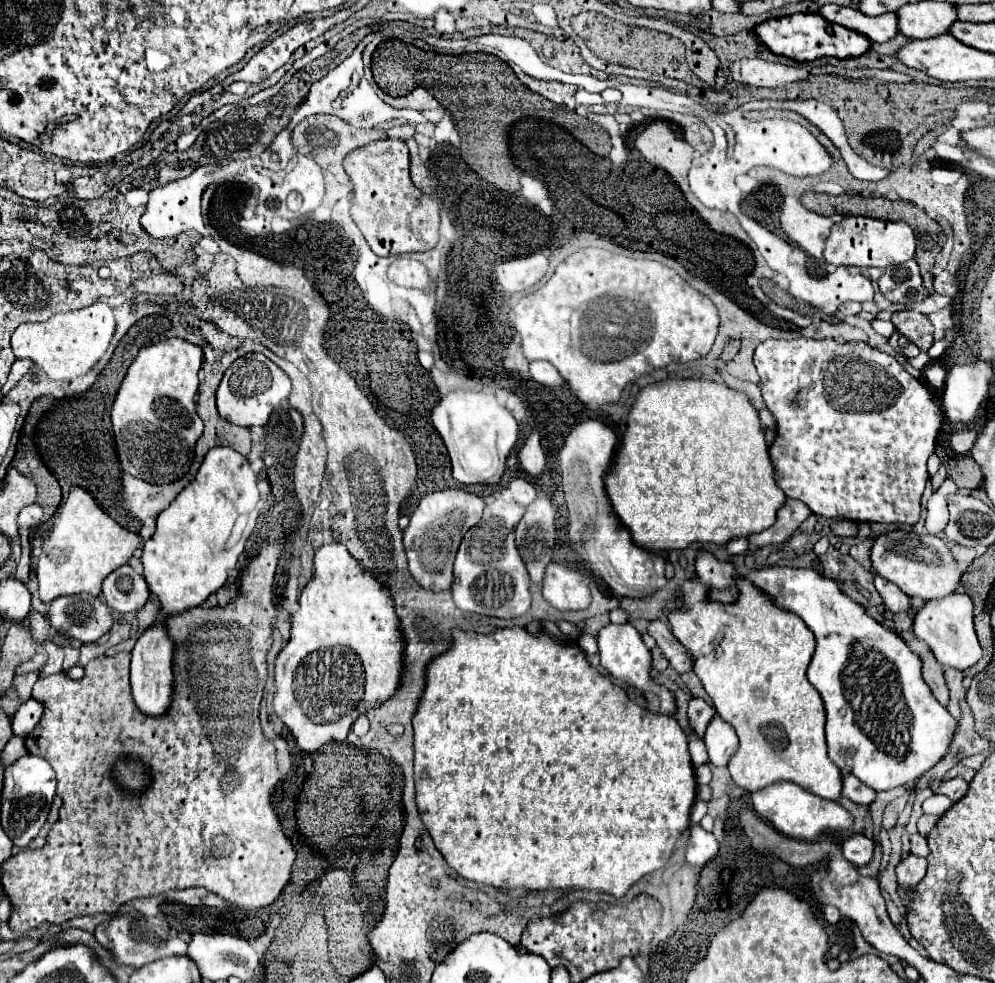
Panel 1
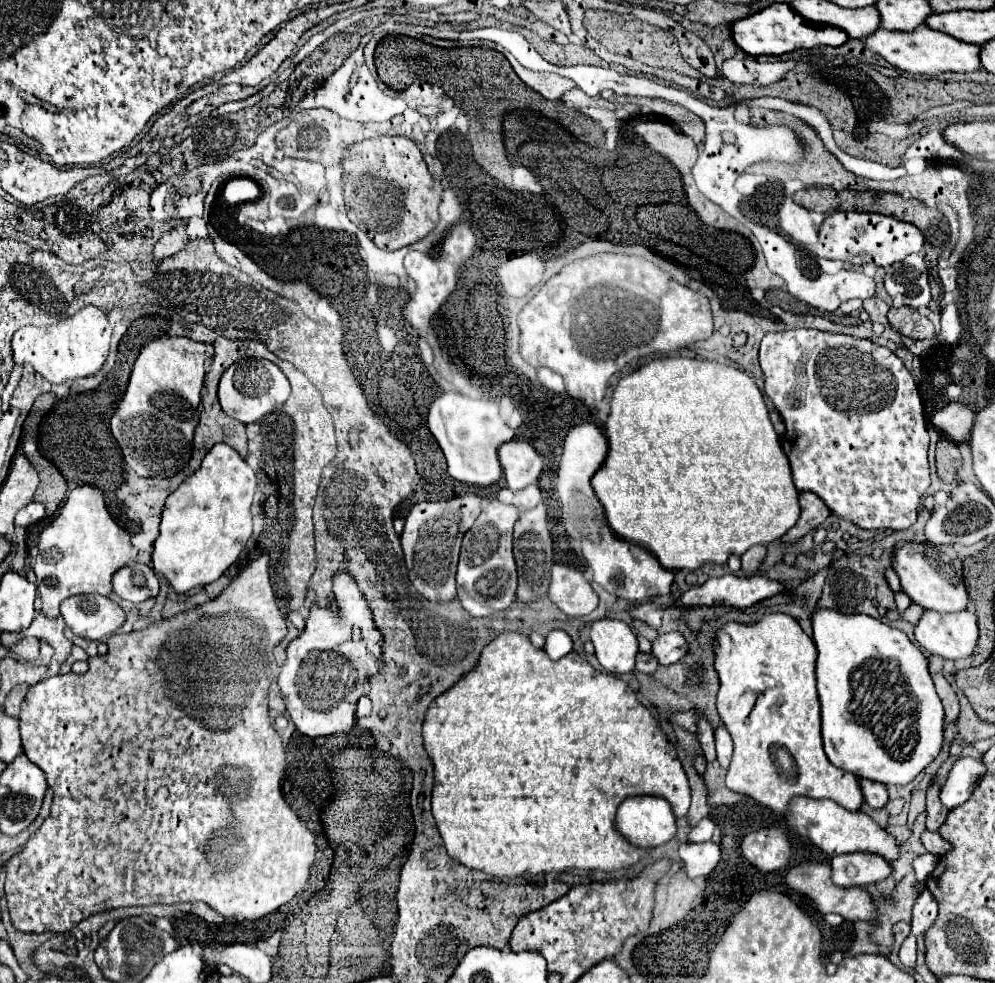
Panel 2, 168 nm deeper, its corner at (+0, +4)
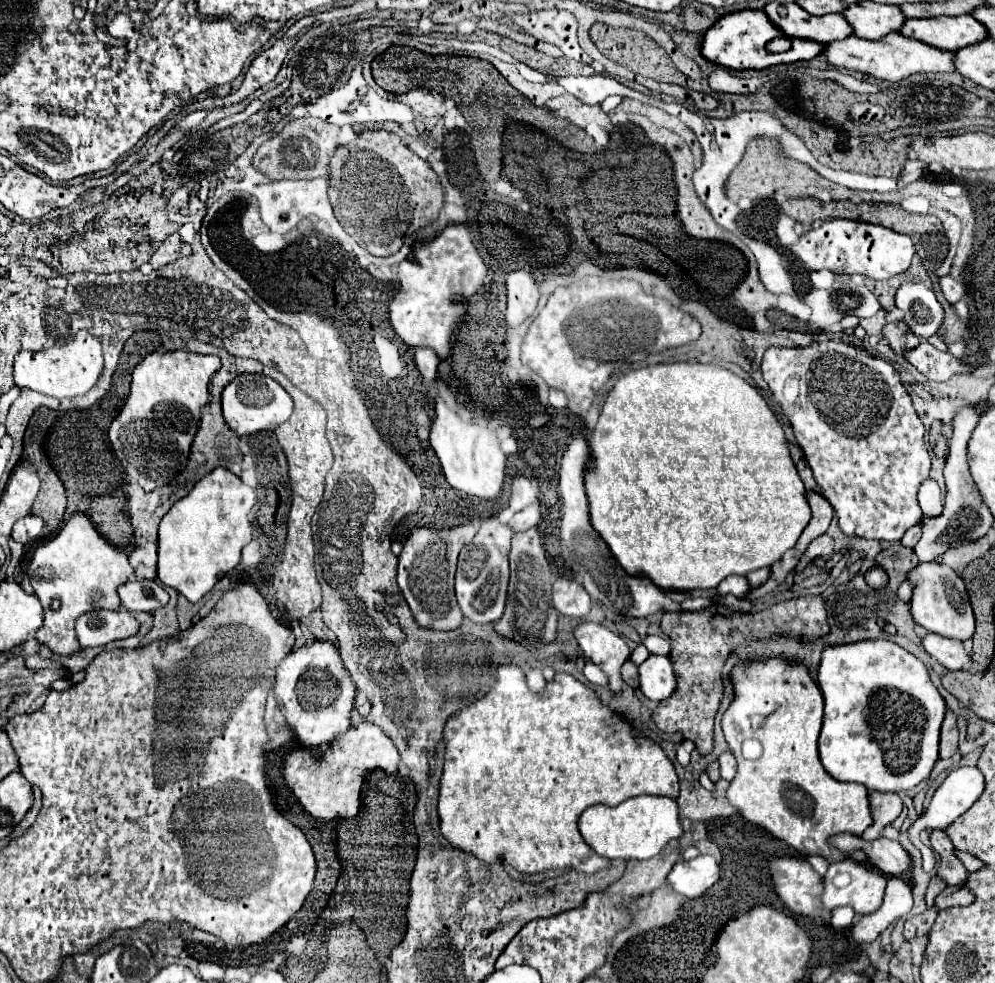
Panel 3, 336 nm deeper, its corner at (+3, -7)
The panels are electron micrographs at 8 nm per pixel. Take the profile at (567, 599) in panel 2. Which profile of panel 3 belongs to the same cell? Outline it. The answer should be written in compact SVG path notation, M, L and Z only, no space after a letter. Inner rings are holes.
M556 579L552 585L552 603L560 615L584 619L590 613L590 595L586 589L570 579Z

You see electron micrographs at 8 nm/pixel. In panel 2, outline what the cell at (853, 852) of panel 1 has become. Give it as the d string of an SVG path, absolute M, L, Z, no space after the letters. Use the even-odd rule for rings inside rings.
M855 852L855 854L841 854L831 860L833 868L833 884L839 888L853 888L853 886L869 886L879 884L891 874L891 864L877 854L869 852Z

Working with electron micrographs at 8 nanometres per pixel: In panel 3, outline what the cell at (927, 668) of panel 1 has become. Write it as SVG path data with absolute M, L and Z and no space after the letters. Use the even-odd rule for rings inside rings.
M948 709L944 723L942 723L942 735L940 735L940 757L952 757L958 751L958 727L956 727L956 715Z

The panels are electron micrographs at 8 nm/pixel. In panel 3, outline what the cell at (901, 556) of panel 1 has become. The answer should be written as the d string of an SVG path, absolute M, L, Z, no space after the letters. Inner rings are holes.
M918 563L912 571L908 571L906 581L912 585L910 613L918 625L922 625L930 633L946 635L952 639L966 641L974 633L974 615L968 601L968 593L960 575L956 575L944 563Z

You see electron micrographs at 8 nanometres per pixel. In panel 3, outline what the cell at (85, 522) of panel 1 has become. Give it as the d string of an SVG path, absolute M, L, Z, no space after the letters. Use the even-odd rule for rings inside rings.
M84 511L72 513L50 541L36 547L28 567L34 595L44 607L44 623L36 633L36 639L60 655L80 651L74 619L94 609L118 609L120 599L116 589L126 583L132 573L134 569L128 563L128 555L114 549Z

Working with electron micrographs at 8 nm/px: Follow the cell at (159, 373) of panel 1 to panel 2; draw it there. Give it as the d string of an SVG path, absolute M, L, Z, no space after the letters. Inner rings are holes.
M159 338L149 342L135 360L127 392L119 402L115 414L109 420L111 434L121 446L125 462L143 478L171 478L179 470L183 470L191 458L193 448L193 432L199 422L199 402L201 402L201 388L205 380L205 362L213 358L211 344L199 344L189 338Z

